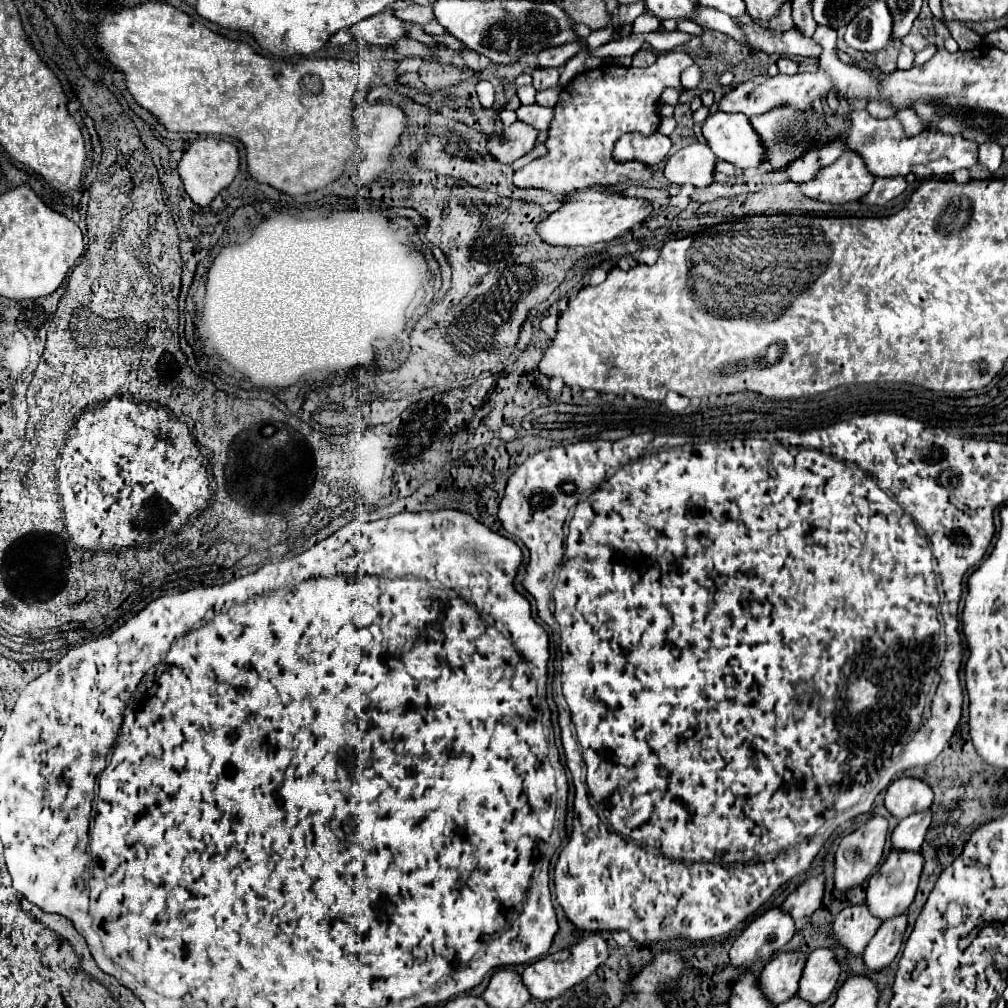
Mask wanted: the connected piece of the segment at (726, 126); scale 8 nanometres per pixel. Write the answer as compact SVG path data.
M712 113L702 125L702 135L718 159L738 169L764 163L764 145L742 113Z

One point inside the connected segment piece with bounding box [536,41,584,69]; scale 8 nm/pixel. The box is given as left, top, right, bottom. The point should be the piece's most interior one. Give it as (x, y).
(555, 56)

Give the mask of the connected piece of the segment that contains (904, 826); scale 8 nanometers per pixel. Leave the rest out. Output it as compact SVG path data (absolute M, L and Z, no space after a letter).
M930 809L928 811L918 811L918 813L912 813L912 815L904 817L892 833L892 845L896 849L920 851L924 835L930 827L930 821L932 821L932 811Z

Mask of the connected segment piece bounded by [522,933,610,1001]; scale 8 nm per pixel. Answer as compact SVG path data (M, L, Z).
M592 933L588 937L582 937L572 947L560 949L560 951L556 951L552 955L546 955L546 957L530 963L524 969L522 979L524 979L524 985L528 987L528 991L532 993L532 997L536 997L540 1001L554 999L554 997L562 995L564 991L568 991L570 987L582 983L586 977L590 977L608 959L608 955L610 955L610 949L608 949L606 941L598 933Z

